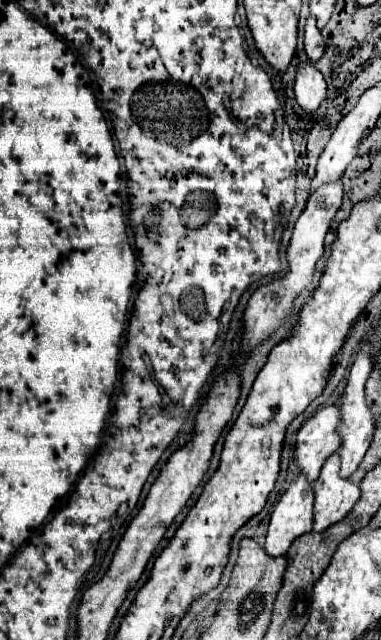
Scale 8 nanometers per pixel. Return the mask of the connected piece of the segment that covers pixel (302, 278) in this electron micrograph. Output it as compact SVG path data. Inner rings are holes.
M341 179L337 183L327 183L325 187L319 187L307 201L307 207L303 209L301 217L295 223L293 229L293 237L289 241L287 247L287 263L289 263L289 271L281 277L271 281L269 285L261 285L249 299L247 307L245 307L245 339L243 339L243 347L245 349L255 349L257 345L263 343L263 339L267 339L273 329L279 329L279 325L291 315L291 307L293 307L293 299L299 297L305 287L311 283L313 271L315 271L315 263L319 261L319 257L323 255L323 239L329 231L329 223L335 217L335 213L341 207L341 197L343 197L343 183Z

